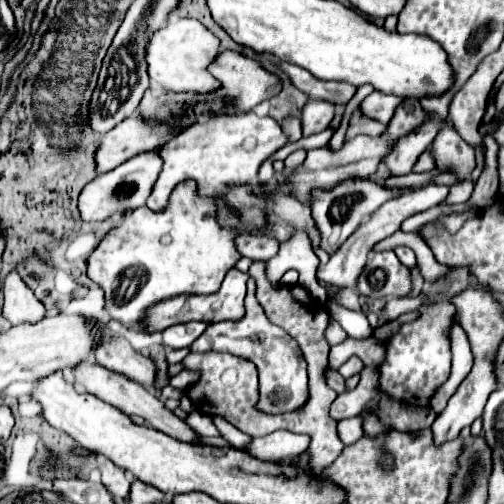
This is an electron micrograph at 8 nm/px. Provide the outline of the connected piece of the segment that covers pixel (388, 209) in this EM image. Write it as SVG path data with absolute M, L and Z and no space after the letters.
M430 184L430 186L424 186L424 188L418 188L418 190L410 190L408 194L402 194L386 204L382 204L364 224L360 224L360 228L342 244L342 248L338 248L338 252L332 254L330 262L324 264L324 266L318 266L316 270L316 278L322 280L325 283L330 284L344 284L344 286L356 286L356 280L358 280L358 274L362 272L366 260L368 260L368 254L372 252L374 244L378 244L380 240L392 236L396 230L400 230L400 224L418 214L418 212L424 212L432 206L438 206L444 198L448 196L448 186L436 186L436 184Z

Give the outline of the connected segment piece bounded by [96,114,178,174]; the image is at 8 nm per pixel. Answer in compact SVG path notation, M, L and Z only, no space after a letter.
M134 114L102 136L100 148L96 150L98 172L104 174L140 152L162 148L176 134L178 132L174 132L174 128L166 128L166 124L154 124L142 120L140 114Z

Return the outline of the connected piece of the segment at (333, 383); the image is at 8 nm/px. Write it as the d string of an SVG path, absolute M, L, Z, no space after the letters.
M326 368L326 384L330 388L334 388L336 392L344 392L346 390L346 380L332 368Z

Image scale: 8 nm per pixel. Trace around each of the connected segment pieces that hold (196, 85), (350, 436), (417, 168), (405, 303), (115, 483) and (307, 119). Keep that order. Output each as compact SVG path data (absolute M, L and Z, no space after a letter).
M170 18L164 28L160 28L148 44L146 62L148 74L154 84L162 84L172 92L192 92L192 94L206 94L218 90L218 80L210 76L208 66L218 56L220 40L198 20L190 18Z
M360 416L356 418L348 418L348 420L340 420L338 422L338 434L344 440L344 444L354 444L362 438L362 424L360 424Z
M426 150L414 164L414 172L430 172L432 168L434 168L434 158L432 158L432 152Z
M418 296L418 298L392 298L392 300L384 306L384 310L380 312L378 326L386 324L386 322L390 322L390 320L396 320L396 318L398 318L400 314L404 314L404 312L410 312L410 310L418 308L420 302L422 302L422 296Z
M105 459L99 466L101 481L107 490L116 497L126 498L129 494L131 481L126 471Z
M308 100L308 104L302 110L304 138L326 130L330 126L332 118L334 118L334 104L328 104L324 100Z

